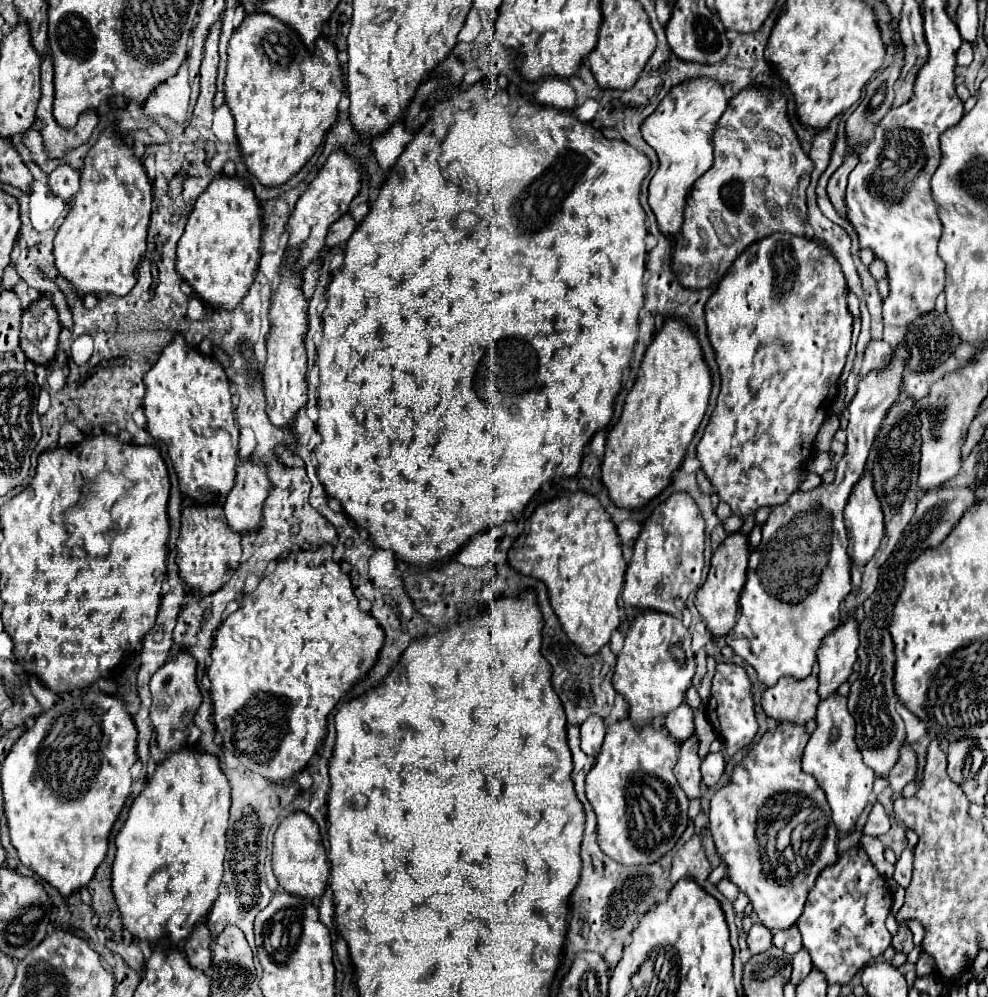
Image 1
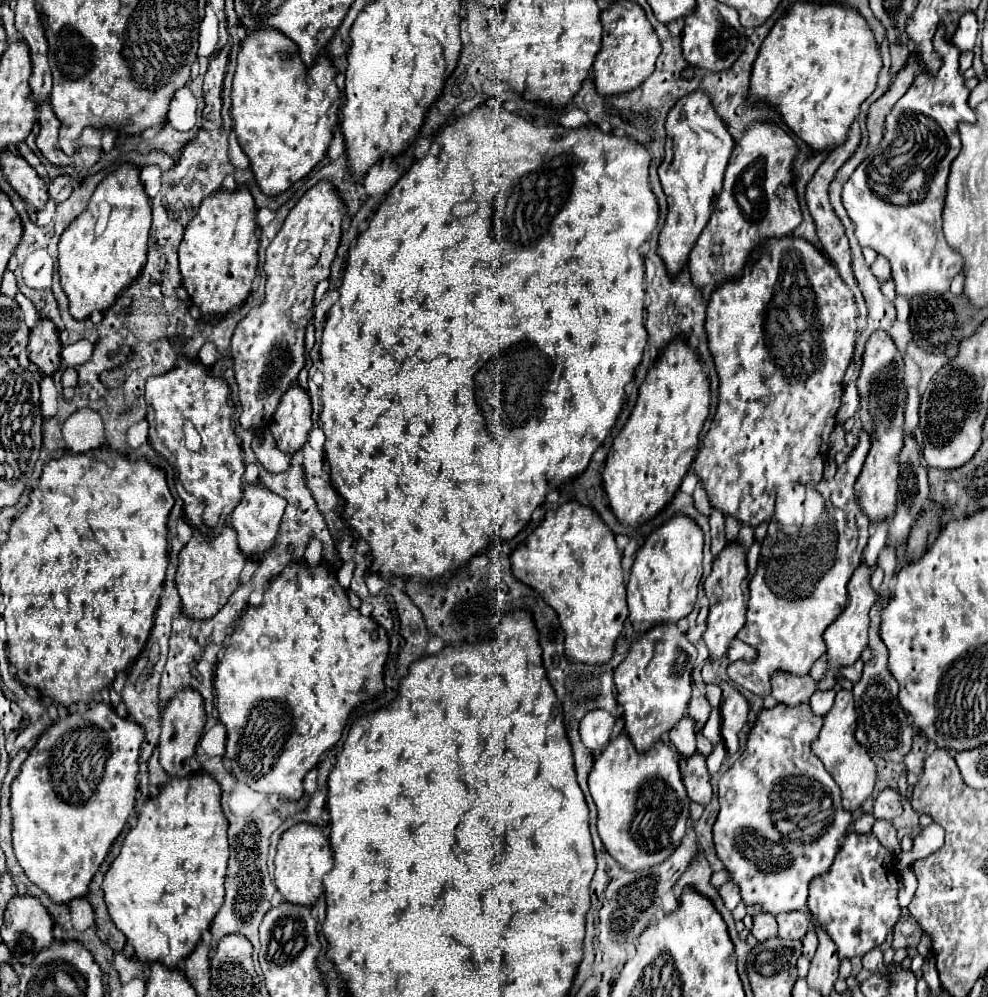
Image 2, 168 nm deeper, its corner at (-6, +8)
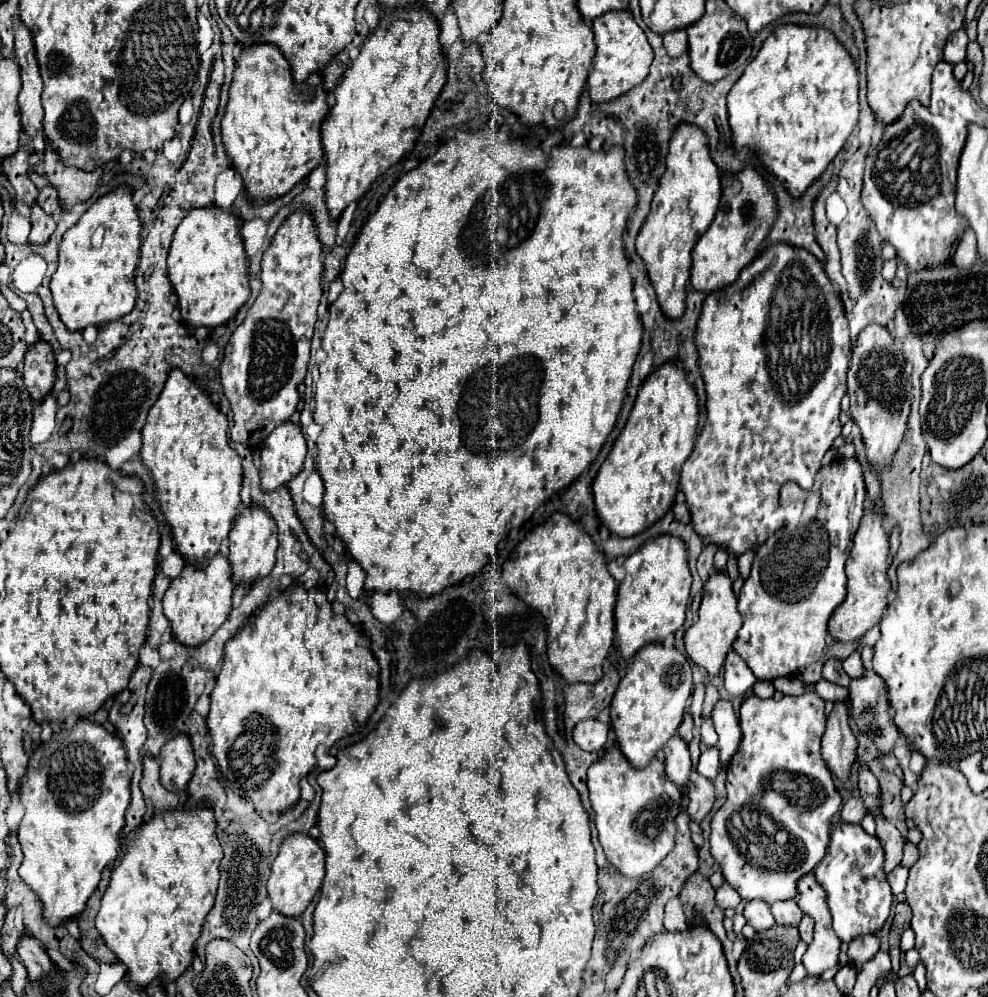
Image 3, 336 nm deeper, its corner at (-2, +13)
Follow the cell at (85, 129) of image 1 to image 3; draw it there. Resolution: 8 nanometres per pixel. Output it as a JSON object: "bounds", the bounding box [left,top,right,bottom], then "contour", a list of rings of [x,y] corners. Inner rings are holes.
{"bounds":[43,148,101,208],"contour":[[[45,148],[43,156],[43,174],[51,182],[51,186],[59,194],[59,202],[63,208],[73,208],[79,202],[85,202],[93,196],[97,190],[97,182],[101,176],[101,168],[93,172],[83,172],[83,170],[73,170],[69,166],[63,166],[57,160],[57,154]]]}

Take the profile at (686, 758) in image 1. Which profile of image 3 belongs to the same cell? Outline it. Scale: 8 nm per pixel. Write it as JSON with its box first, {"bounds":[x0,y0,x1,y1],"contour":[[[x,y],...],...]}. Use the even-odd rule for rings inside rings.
{"bounds":[687,770,715,824],"contour":[[[697,770],[691,772],[691,784],[689,784],[689,790],[687,790],[687,800],[689,800],[689,804],[687,804],[689,818],[693,822],[701,824],[713,808],[715,794],[713,794],[711,780],[699,776]]]}

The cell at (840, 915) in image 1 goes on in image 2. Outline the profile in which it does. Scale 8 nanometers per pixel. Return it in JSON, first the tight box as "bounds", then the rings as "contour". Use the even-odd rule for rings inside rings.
{"bounds":[807,833,901,959],"contour":[[[849,833],[829,871],[817,875],[809,887],[807,907],[817,925],[837,945],[839,959],[863,957],[879,947],[901,917],[897,903],[899,875],[895,857],[875,839],[873,833]]]}

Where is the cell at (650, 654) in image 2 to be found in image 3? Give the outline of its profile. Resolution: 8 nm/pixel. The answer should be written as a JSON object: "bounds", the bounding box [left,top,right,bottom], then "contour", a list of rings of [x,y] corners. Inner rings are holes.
{"bounds":[609,644,691,766],"contour":[[[647,644],[633,656],[631,668],[621,678],[621,684],[609,706],[617,746],[631,766],[647,766],[667,744],[667,740],[677,734],[685,706],[689,706],[691,692],[691,666],[675,648],[667,648],[665,644]]]}

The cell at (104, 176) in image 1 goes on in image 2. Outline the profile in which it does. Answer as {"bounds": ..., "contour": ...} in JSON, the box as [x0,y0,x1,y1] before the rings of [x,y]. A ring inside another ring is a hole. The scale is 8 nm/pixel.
{"bounds":[59,163,151,319],"contour":[[[123,163],[119,169],[109,173],[93,191],[87,209],[77,215],[71,225],[63,231],[59,241],[59,277],[61,285],[69,297],[69,311],[75,319],[89,317],[95,309],[109,309],[117,295],[131,285],[147,259],[147,241],[151,229],[151,203],[145,193],[145,187],[139,179],[139,169],[133,163]]]}

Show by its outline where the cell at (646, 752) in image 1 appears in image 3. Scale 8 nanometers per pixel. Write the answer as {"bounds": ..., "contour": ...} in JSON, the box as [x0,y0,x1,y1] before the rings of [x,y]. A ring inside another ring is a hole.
{"bounds":[587,746,681,878],"contour":[[[617,746],[607,750],[587,772],[595,826],[607,860],[619,874],[637,878],[651,872],[673,848],[675,816],[681,810],[681,790],[669,782],[665,766],[653,758],[647,768],[633,768]]]}

